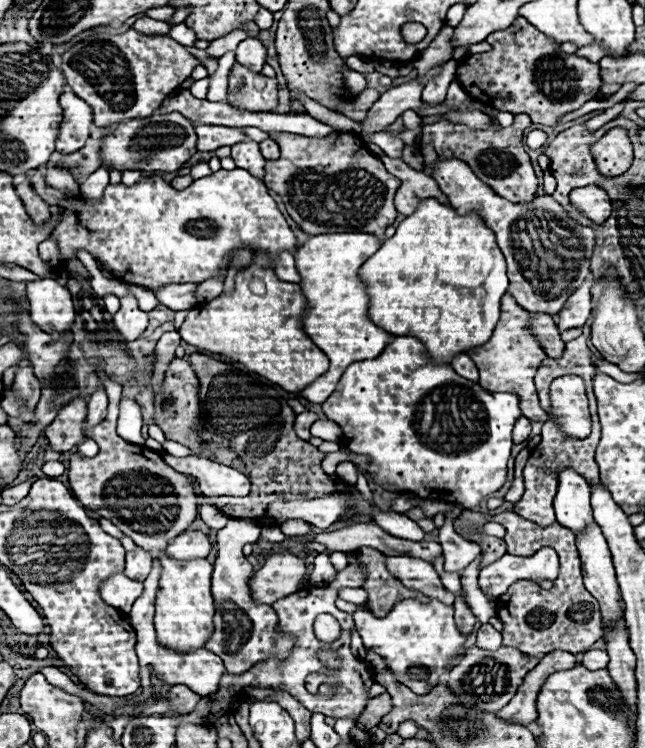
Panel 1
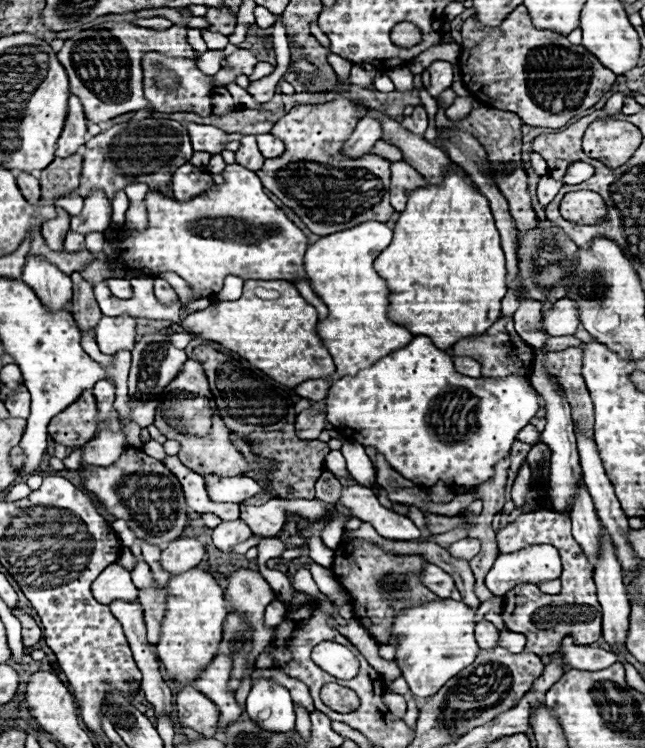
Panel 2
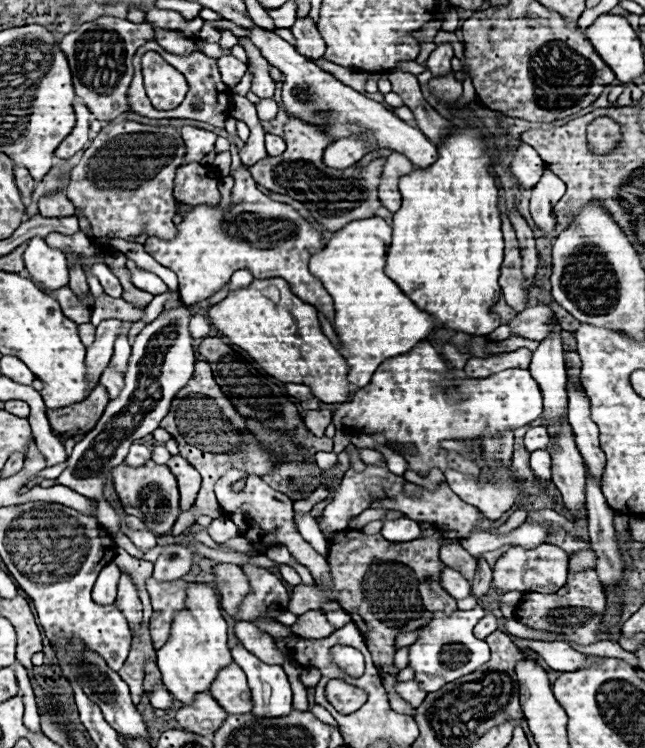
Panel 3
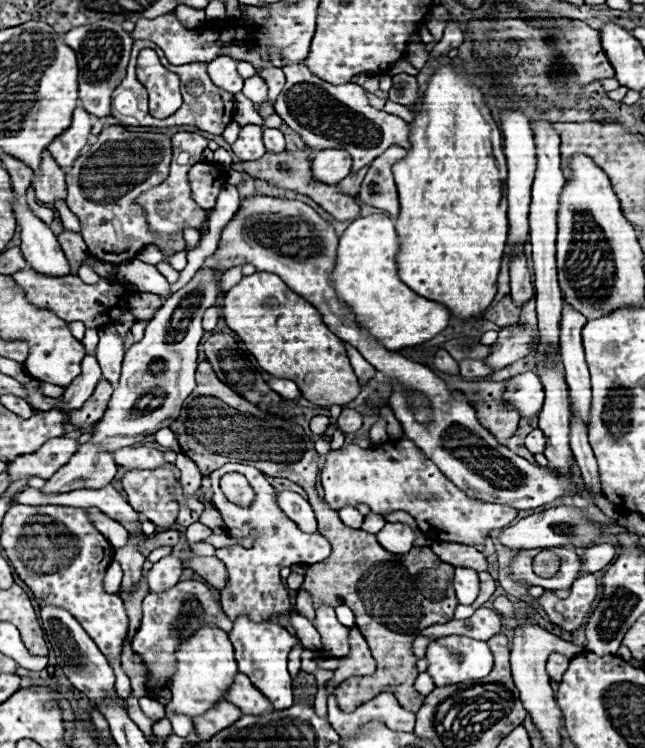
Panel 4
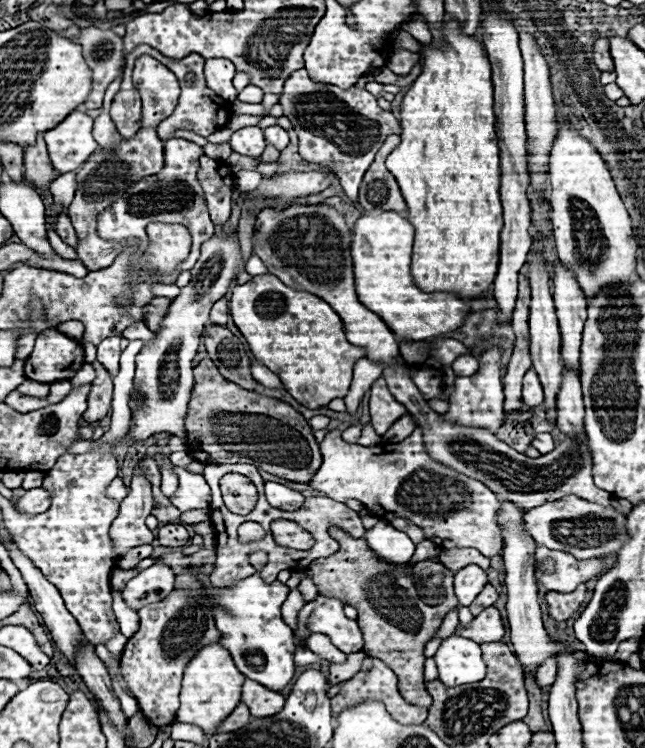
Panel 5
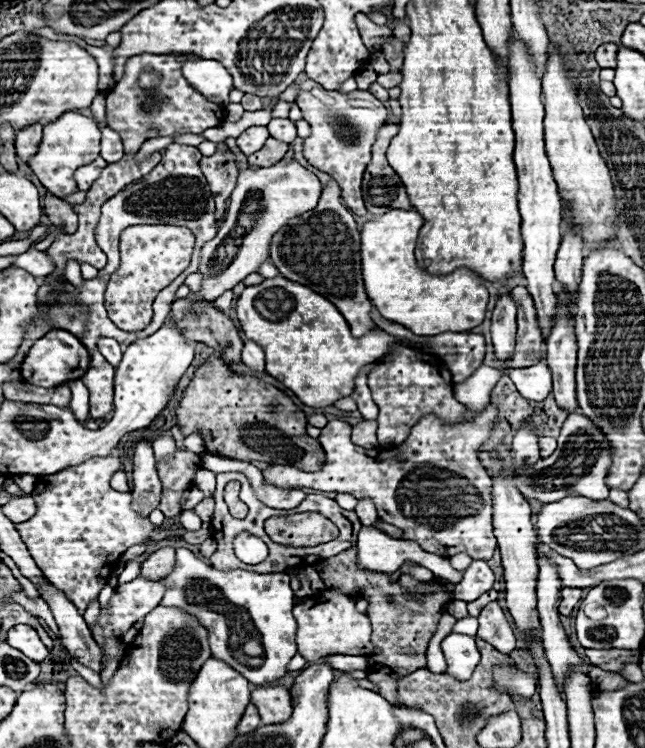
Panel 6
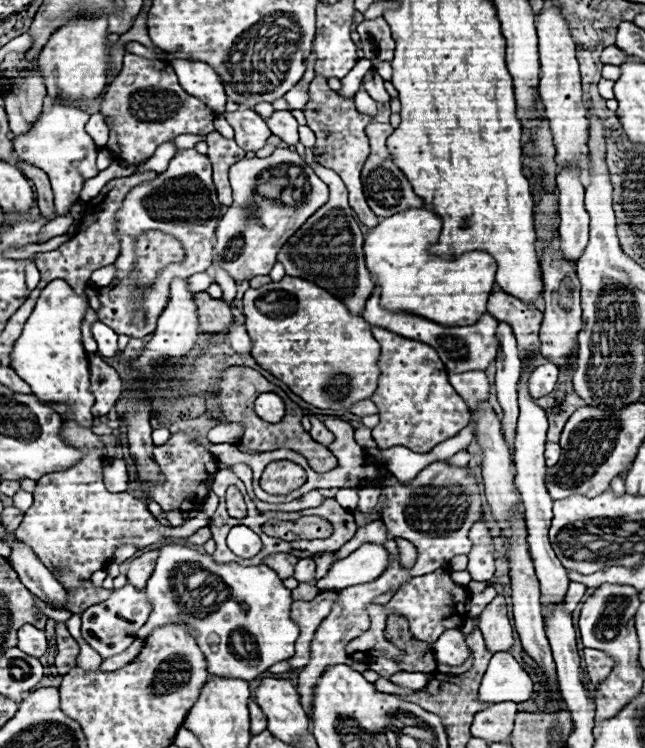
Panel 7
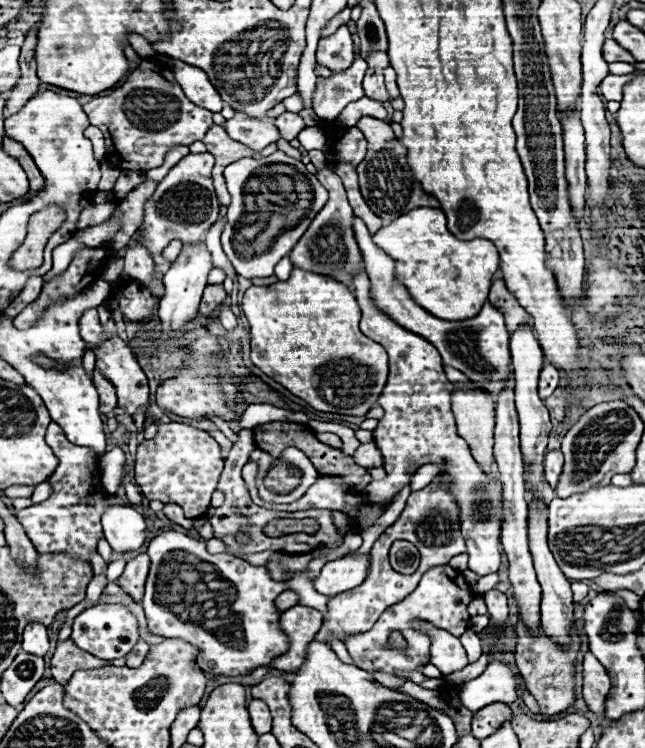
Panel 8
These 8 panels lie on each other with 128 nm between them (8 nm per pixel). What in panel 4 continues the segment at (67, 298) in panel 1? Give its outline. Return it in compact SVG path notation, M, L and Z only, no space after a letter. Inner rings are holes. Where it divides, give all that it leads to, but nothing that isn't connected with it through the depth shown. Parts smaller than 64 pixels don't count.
M18 196L12 200L12 210L16 216L16 224L20 226L20 238L22 238L20 248L24 252L26 262L36 272L46 276L70 274L70 264L54 232Z

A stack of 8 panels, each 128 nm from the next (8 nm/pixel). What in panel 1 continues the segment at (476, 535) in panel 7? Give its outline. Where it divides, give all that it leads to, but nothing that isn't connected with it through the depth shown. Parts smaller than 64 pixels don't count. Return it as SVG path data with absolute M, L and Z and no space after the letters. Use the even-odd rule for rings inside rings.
M390 556L386 560L386 564L388 564L388 570L396 578L400 578L406 588L418 590L444 604L454 604L454 594L442 586L442 582L430 562L410 558L410 556Z

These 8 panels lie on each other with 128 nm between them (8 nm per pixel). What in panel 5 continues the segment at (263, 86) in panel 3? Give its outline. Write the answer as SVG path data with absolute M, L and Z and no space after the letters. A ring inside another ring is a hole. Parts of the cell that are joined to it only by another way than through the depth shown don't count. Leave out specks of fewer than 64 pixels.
M248 84L240 94L238 94L238 100L240 102L248 102L248 104L260 104L262 102L262 96L264 92L260 88L254 88L252 84Z

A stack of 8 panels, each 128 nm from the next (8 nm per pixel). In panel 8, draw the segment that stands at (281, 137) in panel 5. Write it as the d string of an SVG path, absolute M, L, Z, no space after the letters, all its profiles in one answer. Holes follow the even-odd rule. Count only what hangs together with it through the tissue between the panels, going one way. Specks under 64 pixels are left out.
M284 112L274 122L276 122L282 138L286 138L286 140L294 140L306 128L304 118L300 114L296 114L296 112Z

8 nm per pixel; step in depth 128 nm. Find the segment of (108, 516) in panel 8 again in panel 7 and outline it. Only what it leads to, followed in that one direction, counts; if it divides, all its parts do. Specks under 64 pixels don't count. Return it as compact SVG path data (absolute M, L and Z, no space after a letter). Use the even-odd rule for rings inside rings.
M120 544L120 546L116 546L116 550L114 550L114 562L122 564L124 560L132 558L136 554L136 550L138 548L134 544Z

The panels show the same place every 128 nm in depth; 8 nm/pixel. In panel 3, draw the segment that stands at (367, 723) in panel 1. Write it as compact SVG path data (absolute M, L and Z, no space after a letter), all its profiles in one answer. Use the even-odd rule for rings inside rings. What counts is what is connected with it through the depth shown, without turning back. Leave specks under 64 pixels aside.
M342 530L332 534L328 542L328 570L332 588L326 590L316 582L312 586L294 586L288 612L300 616L308 610L320 610L322 602L338 602L342 610L352 616L352 622L366 638L368 650L382 676L382 684L388 692L392 708L400 714L412 714L412 706L394 688L398 684L398 668L394 666L394 638L400 632L412 632L422 624L428 624L434 612L444 612L450 616L450 612L456 610L456 600L440 584L444 564L438 558L438 548L444 542L456 542L456 536L452 532L436 532L430 538L390 544L380 534L368 536L358 530L350 530L348 534Z

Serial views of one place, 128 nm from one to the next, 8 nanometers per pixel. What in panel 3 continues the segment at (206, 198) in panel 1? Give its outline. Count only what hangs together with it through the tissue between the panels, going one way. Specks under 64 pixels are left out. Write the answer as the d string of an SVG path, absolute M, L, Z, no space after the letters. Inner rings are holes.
M236 170L236 172L232 172L232 178L234 178L234 188L232 188L232 206L228 208L228 210L220 210L218 206L216 208L210 208L210 206L194 206L194 208L190 208L190 210L186 210L186 212L182 212L182 222L180 224L176 224L176 228L178 228L178 234L176 234L176 238L174 240L170 240L170 242L166 242L166 240L160 240L160 238L148 238L146 240L146 244L144 244L144 250L148 252L148 254L152 254L162 266L168 266L170 270L174 270L176 274L178 274L178 294L180 294L180 300L184 302L184 304L198 304L198 302L202 302L202 300L206 300L206 298L210 298L214 292L218 292L228 280L230 280L230 276L236 272L236 270L242 270L242 268L248 268L250 272L252 272L252 276L254 278L284 278L288 284L290 284L290 290L300 298L300 300L304 300L304 302L308 302L308 304L312 304L312 306L316 306L330 322L334 322L334 302L332 302L332 296L324 290L324 286L322 286L322 282L316 278L316 276L312 276L310 274L310 270L308 270L308 262L310 262L310 258L316 254L316 252L320 252L326 244L322 242L322 234L316 230L316 228L312 228L310 226L310 222L306 222L302 216L300 216L300 212L298 210L294 210L290 204L284 204L284 202L276 202L276 200L270 200L268 196L264 196L258 188L256 188L256 182L252 180L252 176L250 176L250 172L248 170Z

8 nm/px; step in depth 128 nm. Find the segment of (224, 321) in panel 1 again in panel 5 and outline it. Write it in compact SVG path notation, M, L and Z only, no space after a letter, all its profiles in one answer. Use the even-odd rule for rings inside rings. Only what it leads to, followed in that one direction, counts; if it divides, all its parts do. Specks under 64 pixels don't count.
M272 274L254 276L248 284L236 286L230 298L230 314L242 336L248 340L252 354L274 374L278 374L284 388L306 408L322 408L334 398L344 398L350 388L356 360L366 356L366 348L354 346L346 340L340 316L324 300L310 292L288 288Z

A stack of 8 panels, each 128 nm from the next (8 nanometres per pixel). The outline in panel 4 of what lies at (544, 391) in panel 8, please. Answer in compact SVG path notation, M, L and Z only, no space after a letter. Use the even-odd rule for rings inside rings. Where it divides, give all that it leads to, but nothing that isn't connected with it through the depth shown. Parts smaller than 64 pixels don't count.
M524 372L508 380L504 400L510 402L522 416L534 416L542 410L544 390L536 372Z

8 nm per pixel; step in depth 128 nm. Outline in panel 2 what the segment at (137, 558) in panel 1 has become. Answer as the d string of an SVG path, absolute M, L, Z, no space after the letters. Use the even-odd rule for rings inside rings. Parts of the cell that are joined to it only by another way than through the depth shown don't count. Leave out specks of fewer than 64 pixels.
M138 558L138 564L134 566L134 570L132 570L130 574L132 574L134 584L136 584L140 590L150 590L150 588L154 588L154 576L152 576L148 564L146 564L142 558Z

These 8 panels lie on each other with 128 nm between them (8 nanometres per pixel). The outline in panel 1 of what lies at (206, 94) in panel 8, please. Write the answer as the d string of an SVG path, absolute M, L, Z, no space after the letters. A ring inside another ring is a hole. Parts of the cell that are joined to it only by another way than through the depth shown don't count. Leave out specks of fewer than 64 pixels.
M256 38L242 40L236 48L236 62L248 68L250 72L260 72L266 62L266 48ZM208 77L198 80L192 84L190 87L190 93L200 100L206 98L206 93L209 87L209 79Z

